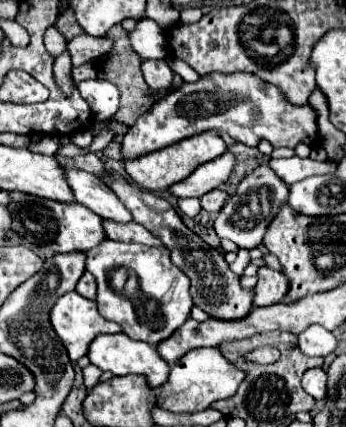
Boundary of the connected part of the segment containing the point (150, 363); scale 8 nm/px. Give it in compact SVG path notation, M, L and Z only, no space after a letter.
M99 334L89 344L89 360L101 370L111 372L113 376L127 376L127 374L143 374L151 388L159 388L165 378L169 376L167 362L155 352L155 346L145 344L141 340L131 340L127 334Z

